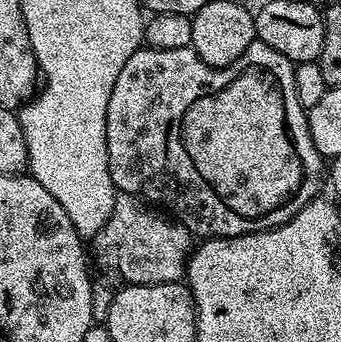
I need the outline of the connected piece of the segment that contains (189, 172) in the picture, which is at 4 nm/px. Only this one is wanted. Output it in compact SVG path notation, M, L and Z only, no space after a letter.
M256 38L251 46L247 46L243 55L226 68L212 68L199 59L192 47L179 50L141 47L135 54L131 54L131 58L127 58L123 70L119 70L119 78L115 78L115 90L111 90L111 98L107 102L107 158L114 189L126 196L140 196L150 205L172 214L197 238L242 236L252 232L266 232L269 228L286 224L295 214L299 214L299 210L303 210L303 206L315 199L318 195L317 187L323 184L323 157L315 150L315 142L311 142L307 109L299 106L299 97L295 95L294 67L293 61L279 54L279 50L271 50L271 46Z

